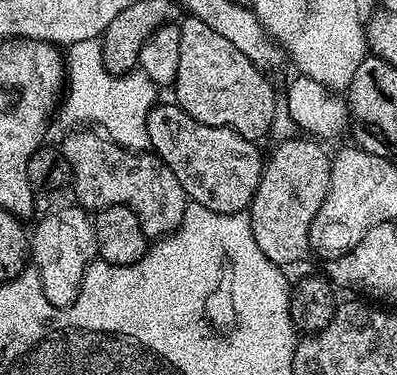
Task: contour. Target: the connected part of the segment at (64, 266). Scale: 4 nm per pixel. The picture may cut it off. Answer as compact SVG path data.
M75 205L61 213L41 216L37 221L28 249L33 266L41 277L41 291L52 306L66 309L78 298L86 268L97 258L93 218L87 210Z

